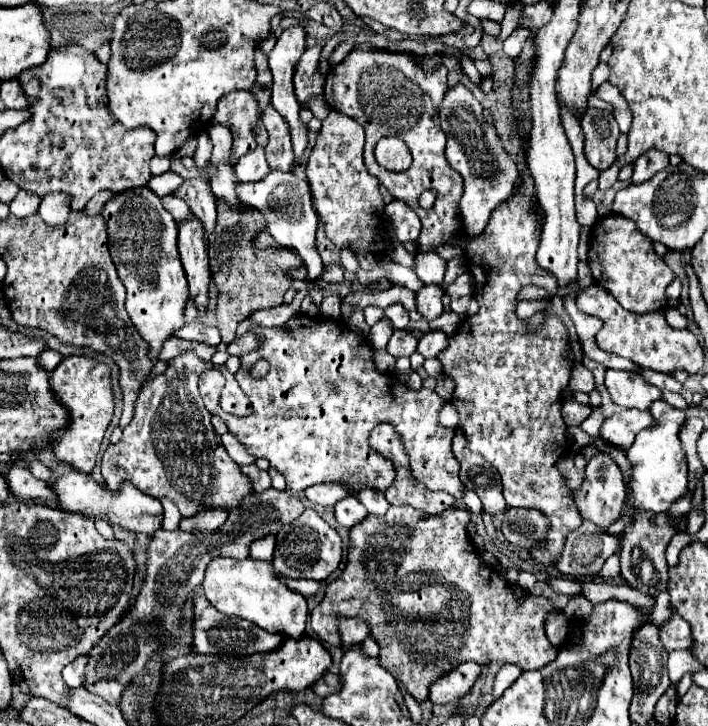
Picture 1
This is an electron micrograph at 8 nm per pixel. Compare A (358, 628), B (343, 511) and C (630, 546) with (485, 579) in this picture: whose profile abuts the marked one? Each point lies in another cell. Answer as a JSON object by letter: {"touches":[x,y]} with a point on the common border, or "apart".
{"A":{"touches":[351,619]},"B":{"touches":[359,523]},"C":"apart"}

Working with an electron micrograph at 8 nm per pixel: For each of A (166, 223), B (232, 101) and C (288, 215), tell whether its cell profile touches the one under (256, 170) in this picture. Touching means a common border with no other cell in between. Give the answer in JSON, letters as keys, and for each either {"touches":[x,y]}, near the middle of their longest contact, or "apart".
{"A":"apart","B":{"touches":[246,152]},"C":{"touches":[255,180]}}

